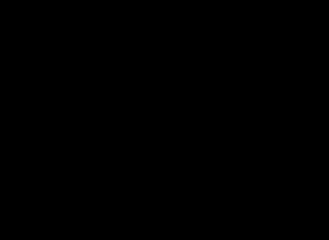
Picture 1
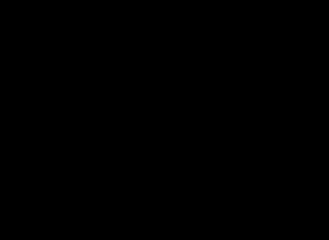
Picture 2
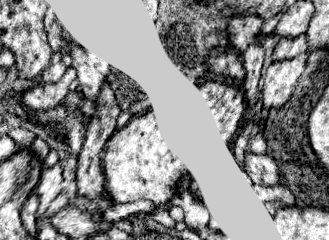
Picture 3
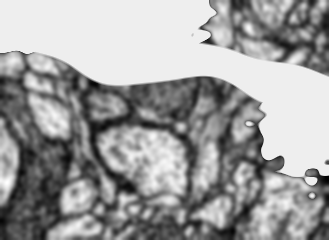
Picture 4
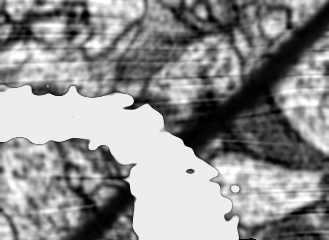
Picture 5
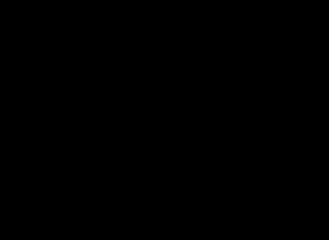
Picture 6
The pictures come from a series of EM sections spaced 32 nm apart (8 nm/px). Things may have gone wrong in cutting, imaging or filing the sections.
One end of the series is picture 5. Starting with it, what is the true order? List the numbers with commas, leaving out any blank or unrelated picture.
5, 4, 3

